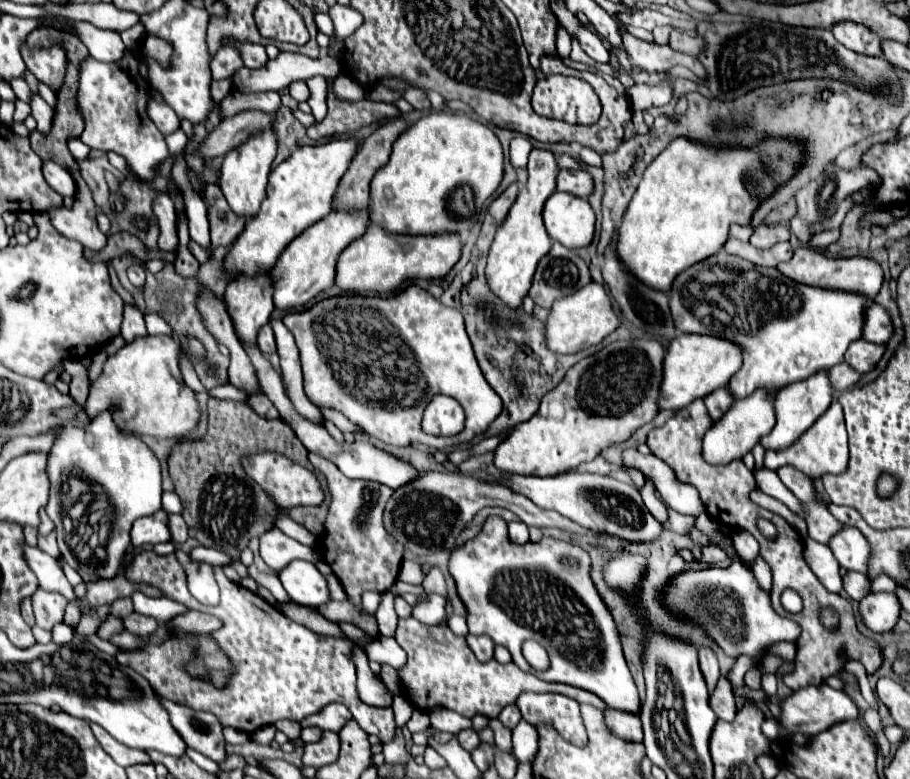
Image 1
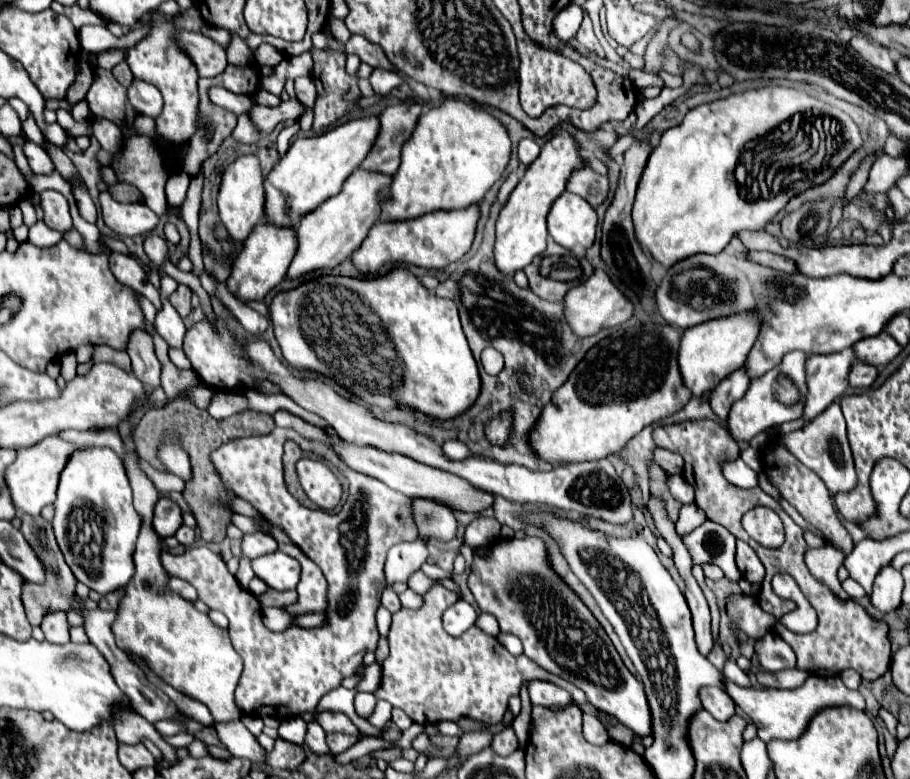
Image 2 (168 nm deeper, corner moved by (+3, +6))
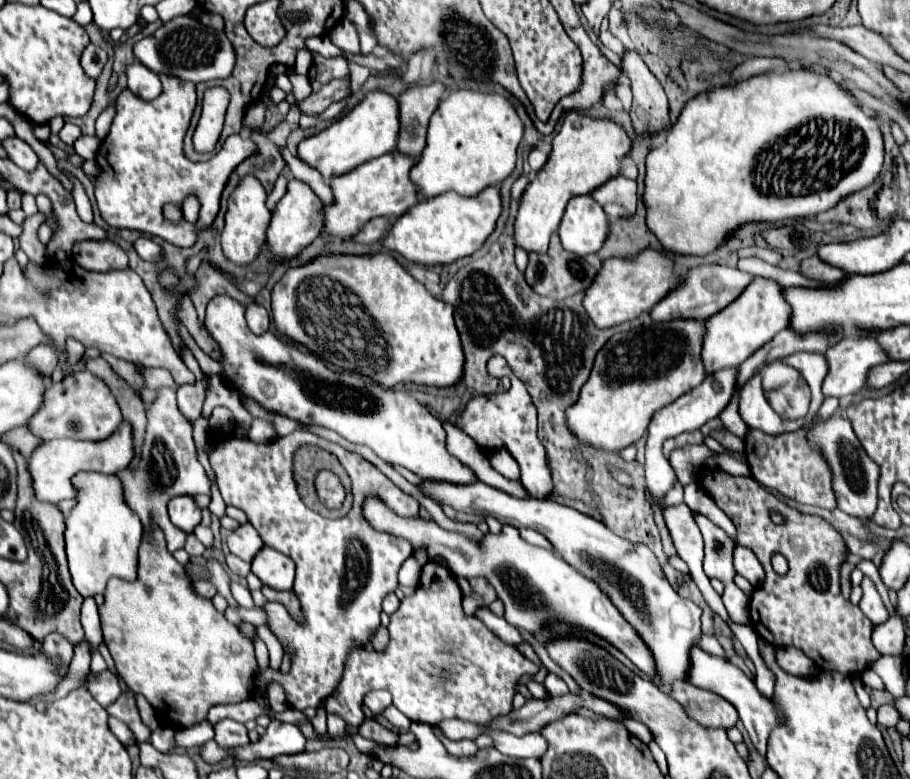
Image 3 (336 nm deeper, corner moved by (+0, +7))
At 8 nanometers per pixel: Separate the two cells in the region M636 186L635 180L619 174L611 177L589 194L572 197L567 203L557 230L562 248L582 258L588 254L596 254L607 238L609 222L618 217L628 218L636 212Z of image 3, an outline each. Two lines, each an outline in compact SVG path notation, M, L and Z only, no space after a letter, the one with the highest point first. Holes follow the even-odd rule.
M620 174L611 177L589 195L602 207L609 221L628 218L636 212L637 192L636 182Z
M589 194L572 197L557 230L562 248L582 258L596 254L607 238L609 222Z

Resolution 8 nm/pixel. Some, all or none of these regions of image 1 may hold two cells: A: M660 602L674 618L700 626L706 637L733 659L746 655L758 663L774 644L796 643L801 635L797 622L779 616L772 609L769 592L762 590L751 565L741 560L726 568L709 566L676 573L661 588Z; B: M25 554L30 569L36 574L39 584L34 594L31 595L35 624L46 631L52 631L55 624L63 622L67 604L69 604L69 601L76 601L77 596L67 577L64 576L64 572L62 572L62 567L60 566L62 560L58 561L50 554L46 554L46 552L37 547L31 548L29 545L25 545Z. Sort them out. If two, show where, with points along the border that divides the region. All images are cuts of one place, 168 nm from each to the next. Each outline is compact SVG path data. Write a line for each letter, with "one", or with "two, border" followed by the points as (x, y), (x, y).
A: one
B: two, border (39, 586), (49, 591), (58, 591), (69, 600)

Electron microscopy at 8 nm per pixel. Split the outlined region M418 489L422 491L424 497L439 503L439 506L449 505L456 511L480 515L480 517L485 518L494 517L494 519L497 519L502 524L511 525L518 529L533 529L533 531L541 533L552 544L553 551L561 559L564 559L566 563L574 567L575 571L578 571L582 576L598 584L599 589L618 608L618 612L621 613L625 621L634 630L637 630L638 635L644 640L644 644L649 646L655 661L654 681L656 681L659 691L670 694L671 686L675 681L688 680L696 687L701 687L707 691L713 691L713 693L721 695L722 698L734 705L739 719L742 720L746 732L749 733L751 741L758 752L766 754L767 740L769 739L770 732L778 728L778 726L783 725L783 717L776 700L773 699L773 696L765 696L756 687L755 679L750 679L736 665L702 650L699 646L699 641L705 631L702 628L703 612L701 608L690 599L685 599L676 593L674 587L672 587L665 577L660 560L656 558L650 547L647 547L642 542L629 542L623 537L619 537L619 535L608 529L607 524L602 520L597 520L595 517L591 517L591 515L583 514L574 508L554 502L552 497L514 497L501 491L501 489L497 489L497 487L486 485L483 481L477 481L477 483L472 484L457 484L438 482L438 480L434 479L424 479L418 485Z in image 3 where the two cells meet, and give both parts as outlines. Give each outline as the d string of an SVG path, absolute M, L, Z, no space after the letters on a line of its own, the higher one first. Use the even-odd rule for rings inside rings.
M424 479L418 489L424 497L439 503L439 506L449 505L456 511L485 518L494 517L502 524L541 533L561 559L582 576L598 584L625 621L637 630L644 644L649 646L655 661L654 681L658 690L670 694L675 681L688 680L690 652L699 646L700 638L705 633L702 628L703 612L696 603L676 593L665 577L660 560L650 547L619 537L602 520L554 502L552 497L514 497L483 481L457 484Z
M700 646L694 647L690 652L690 671L688 673L688 681L696 687L701 687L707 691L713 691L721 695L722 698L734 705L739 719L742 720L746 732L756 749L760 754L767 752L767 740L770 732L778 726L783 725L783 717L781 710L777 706L773 696L765 696L758 687L756 687L755 679L748 677L736 665L730 661L720 657L712 656L702 650Z

